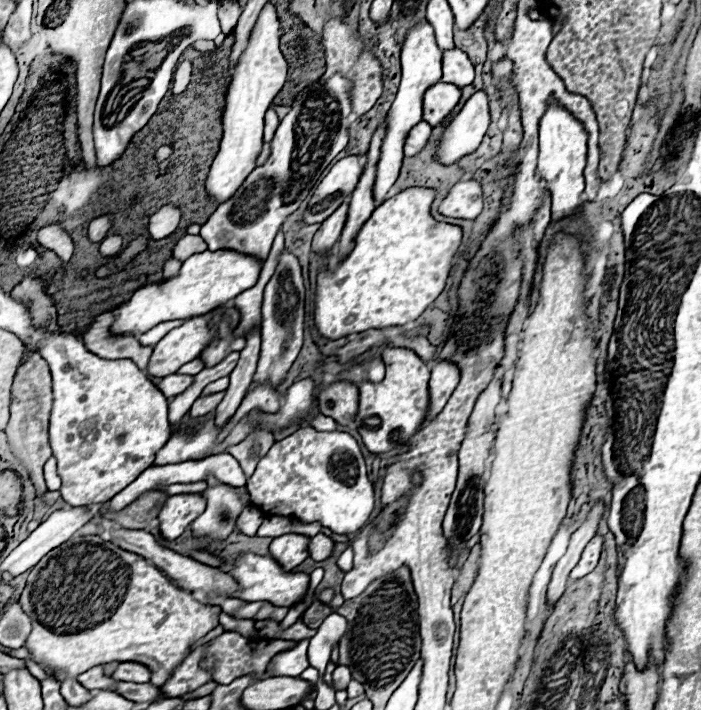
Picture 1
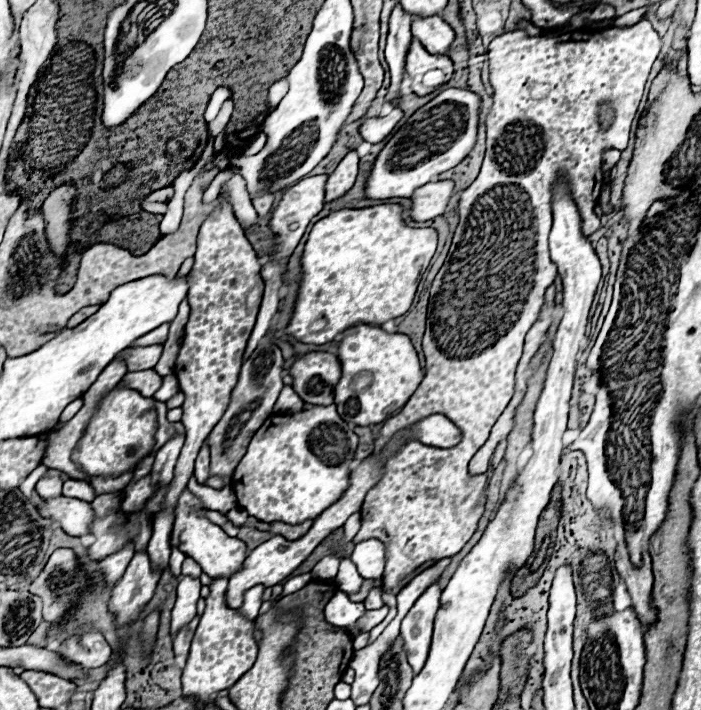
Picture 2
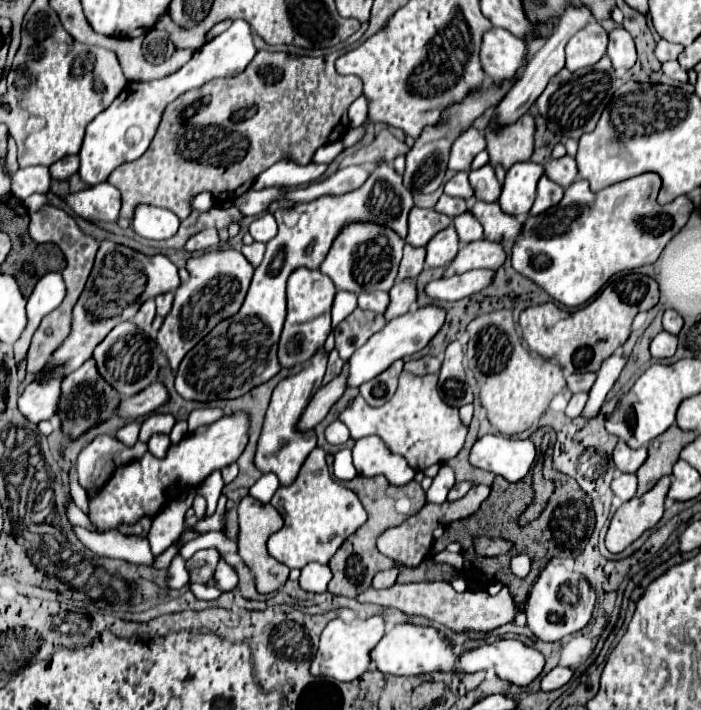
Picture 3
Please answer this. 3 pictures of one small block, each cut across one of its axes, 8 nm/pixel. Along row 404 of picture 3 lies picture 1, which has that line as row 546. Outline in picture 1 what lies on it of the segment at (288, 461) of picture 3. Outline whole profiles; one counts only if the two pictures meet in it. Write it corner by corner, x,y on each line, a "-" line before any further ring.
284,534
272,540
270,544
270,556
280,562
282,570
290,572
300,562
304,562
308,556
302,556
308,547
310,538
302,534

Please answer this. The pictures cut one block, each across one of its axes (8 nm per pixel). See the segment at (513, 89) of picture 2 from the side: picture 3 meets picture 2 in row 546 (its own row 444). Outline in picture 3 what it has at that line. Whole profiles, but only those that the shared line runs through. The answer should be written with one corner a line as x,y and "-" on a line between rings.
402,372
398,378
398,390
392,400
380,408
374,408
368,406
362,396
356,396
352,406
340,414
340,420
348,426
354,440
376,434
394,454
404,456
410,462
410,468
420,472
432,464
446,462
448,458
456,456
464,446
468,432
468,428
462,426
458,418
458,408
442,402
436,384
438,376
434,374
414,376
410,372

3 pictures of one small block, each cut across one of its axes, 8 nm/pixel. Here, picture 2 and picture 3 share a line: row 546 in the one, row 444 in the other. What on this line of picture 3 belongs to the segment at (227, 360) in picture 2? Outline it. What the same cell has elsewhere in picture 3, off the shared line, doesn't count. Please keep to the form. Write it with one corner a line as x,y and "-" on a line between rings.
156,434
154,438
148,440
148,450
156,458
164,458
166,452
168,452
168,448
170,448
170,438
166,434

